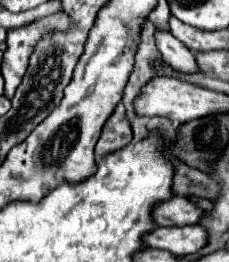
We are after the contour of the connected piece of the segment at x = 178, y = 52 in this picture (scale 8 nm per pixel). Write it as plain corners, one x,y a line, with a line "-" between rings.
155,32
155,40
157,40
157,48
163,54
163,60
167,62
167,66
175,72
183,72
183,74
195,74
199,72
199,66
195,62
193,52
181,42
177,40
173,34
169,32

